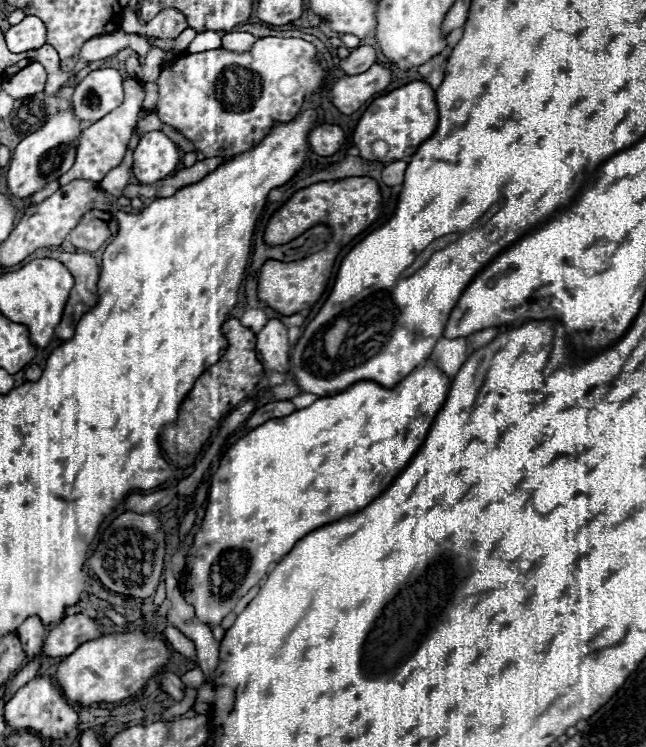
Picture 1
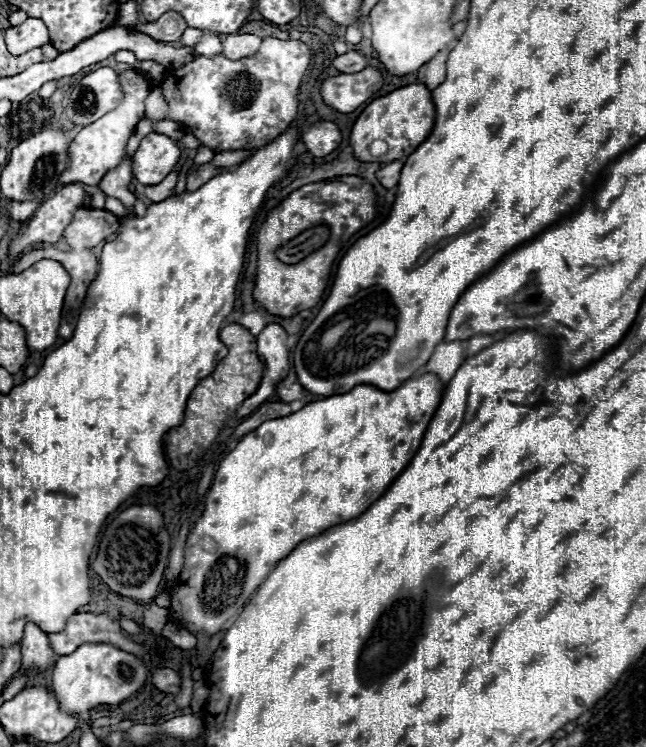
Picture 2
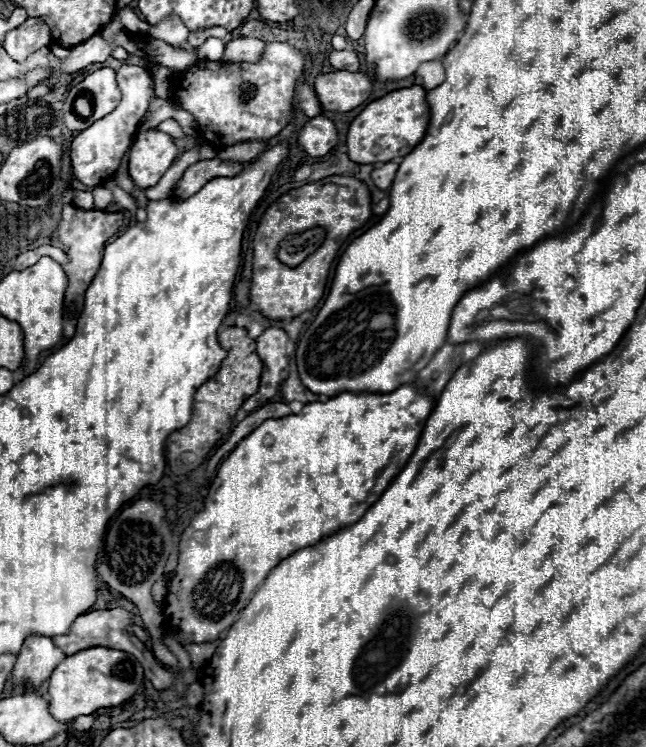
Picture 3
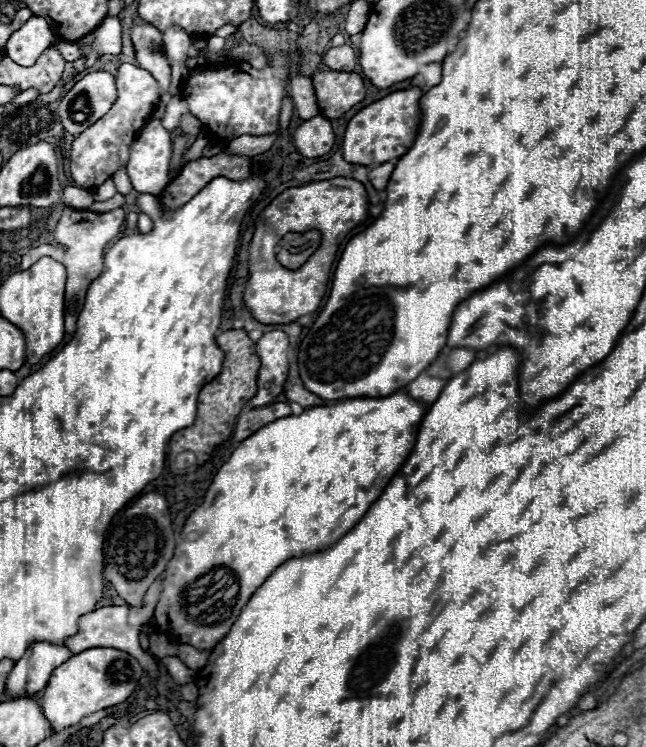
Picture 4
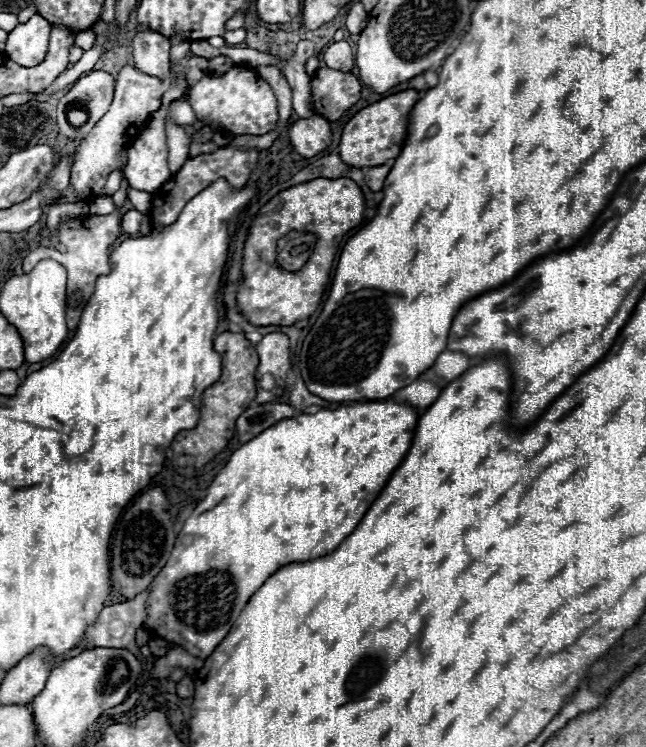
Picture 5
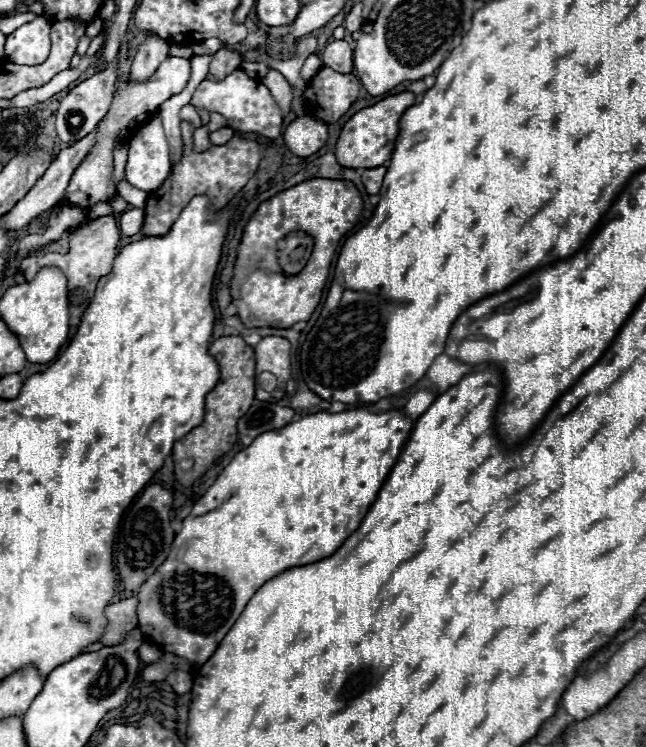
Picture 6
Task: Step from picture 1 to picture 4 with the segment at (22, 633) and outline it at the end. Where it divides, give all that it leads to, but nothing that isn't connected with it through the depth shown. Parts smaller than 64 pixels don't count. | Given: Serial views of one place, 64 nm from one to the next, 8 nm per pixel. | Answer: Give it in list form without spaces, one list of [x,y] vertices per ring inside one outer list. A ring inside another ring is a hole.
[[[32,642],[20,660],[16,660],[12,672],[6,680],[6,690],[12,698],[24,698],[40,692],[46,684],[54,668],[66,662],[72,652],[64,646],[56,646],[50,642]]]

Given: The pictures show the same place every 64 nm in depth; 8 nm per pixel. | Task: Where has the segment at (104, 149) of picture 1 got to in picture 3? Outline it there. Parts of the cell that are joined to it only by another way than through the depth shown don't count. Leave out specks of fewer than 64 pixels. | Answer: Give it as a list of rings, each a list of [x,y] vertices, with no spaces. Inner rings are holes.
[[[124,64],[118,70],[118,86],[122,90],[122,102],[114,108],[114,112],[106,114],[102,120],[96,120],[90,128],[82,130],[70,144],[70,162],[72,162],[72,178],[80,180],[84,186],[100,186],[106,178],[110,178],[122,164],[122,158],[134,140],[136,126],[146,114],[148,102],[154,96],[154,82],[146,68]]]

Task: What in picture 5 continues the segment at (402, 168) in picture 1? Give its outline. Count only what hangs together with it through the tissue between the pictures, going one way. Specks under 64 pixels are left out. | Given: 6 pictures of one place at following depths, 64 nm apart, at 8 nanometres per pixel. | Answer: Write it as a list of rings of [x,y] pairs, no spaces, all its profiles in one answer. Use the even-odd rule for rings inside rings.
[[[382,164],[382,166],[370,168],[370,170],[366,172],[366,176],[364,176],[366,184],[368,184],[374,192],[380,192],[382,186],[384,186],[386,176],[388,176],[388,172],[390,172],[390,168],[392,168],[392,164]]]

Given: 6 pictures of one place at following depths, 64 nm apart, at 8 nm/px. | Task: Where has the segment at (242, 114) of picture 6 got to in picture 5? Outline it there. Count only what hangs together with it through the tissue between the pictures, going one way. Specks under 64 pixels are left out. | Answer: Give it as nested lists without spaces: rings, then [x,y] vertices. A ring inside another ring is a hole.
[[[246,64],[234,66],[220,76],[206,74],[190,88],[188,96],[190,96],[190,106],[198,116],[198,120],[204,120],[206,124],[218,124],[218,130],[230,132],[234,136],[240,134],[262,136],[266,132],[272,132],[278,122],[276,94],[272,86]]]

